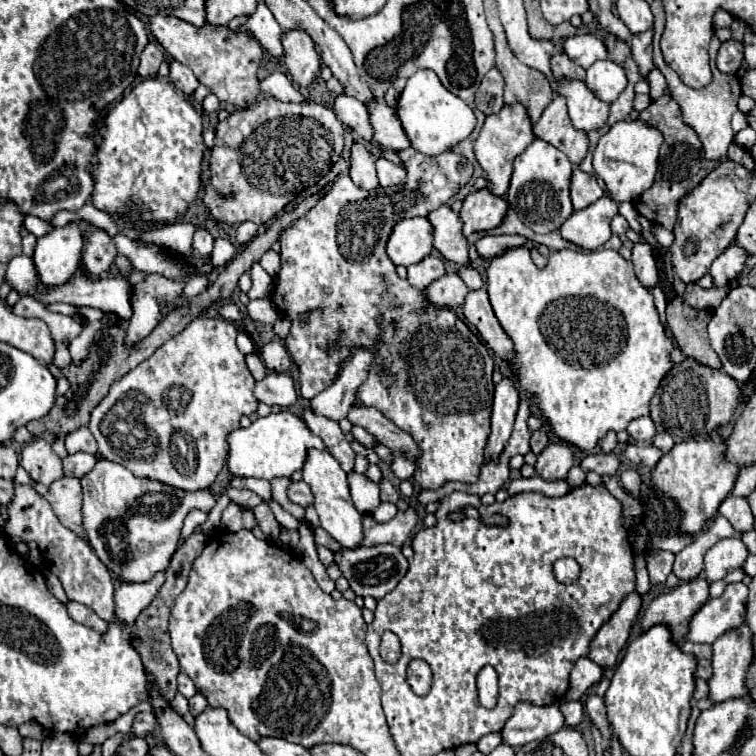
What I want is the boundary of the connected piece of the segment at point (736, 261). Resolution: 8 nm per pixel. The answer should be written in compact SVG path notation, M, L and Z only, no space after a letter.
M732 243L710 267L714 287L724 287L730 279L734 279L742 271L746 259L748 259L748 253L736 243Z

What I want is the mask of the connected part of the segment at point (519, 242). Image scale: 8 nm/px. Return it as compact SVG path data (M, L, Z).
M484 235L482 239L476 241L480 257L488 257L488 259L502 255L508 249L524 247L524 245L528 245L528 239L522 235Z

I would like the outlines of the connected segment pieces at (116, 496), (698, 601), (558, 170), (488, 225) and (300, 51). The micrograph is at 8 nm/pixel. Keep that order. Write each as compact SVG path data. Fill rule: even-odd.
M98 459L94 469L86 473L82 479L82 511L84 511L84 527L90 537L90 547L96 551L100 561L120 579L128 579L134 583L150 581L158 571L168 569L170 559L176 551L176 543L180 537L182 521L194 509L210 513L218 503L218 497L212 489L202 491L182 491L170 485L158 483L154 479L134 477L120 463L112 463L108 459ZM116 519L124 521L124 541L128 543L126 561L116 561L108 551L108 541L104 537L106 525Z
M704 577L680 583L676 589L656 597L648 605L644 617L640 619L640 629L646 631L654 625L666 625L670 627L672 643L680 643L688 633L690 617L706 601L708 601L708 581Z
M534 139L524 153L514 159L514 173L508 189L508 203L520 221L534 233L552 233L574 213L570 203L570 175L574 165L554 145Z
M480 189L470 193L462 201L460 219L462 219L462 233L468 237L474 231L490 231L498 227L506 215L508 203L502 197L492 195L488 189Z
M286 31L282 37L284 63L292 81L304 89L320 71L320 55L316 53L314 41L304 31Z

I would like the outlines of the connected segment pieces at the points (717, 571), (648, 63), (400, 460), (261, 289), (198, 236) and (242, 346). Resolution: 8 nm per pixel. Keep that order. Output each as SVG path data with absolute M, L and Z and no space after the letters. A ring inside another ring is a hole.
M736 537L720 539L704 557L704 571L708 581L724 579L726 573L742 567L746 557L748 557L748 549L742 543L742 539Z
M652 31L634 35L630 41L630 51L632 51L632 59L638 65L638 73L642 77L646 77L654 69L654 63L652 63Z
M394 453L394 461L392 461L392 471L398 479L412 479L414 471L416 471L416 465L412 461L408 461L406 457L402 457L400 453Z
M256 265L254 269L250 269L250 275L252 275L252 279L254 279L254 287L252 287L252 291L248 293L248 297L250 297L250 299L266 297L266 295L268 295L268 289L270 289L272 279L262 271L262 267L260 267L260 265Z
M198 229L194 233L194 253L196 255L210 255L212 247L214 247L214 237L208 231Z
M239 332L236 338L238 349L244 354L248 355L254 353L255 345L251 337L245 332Z

